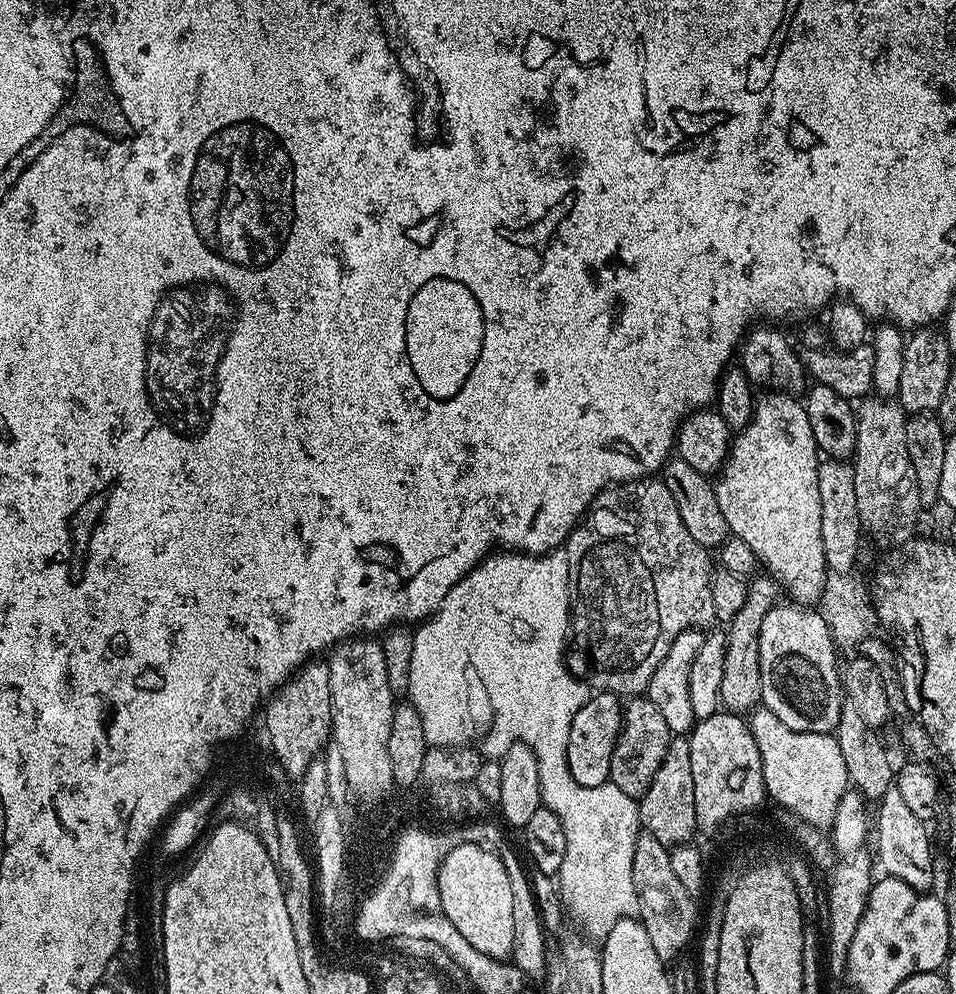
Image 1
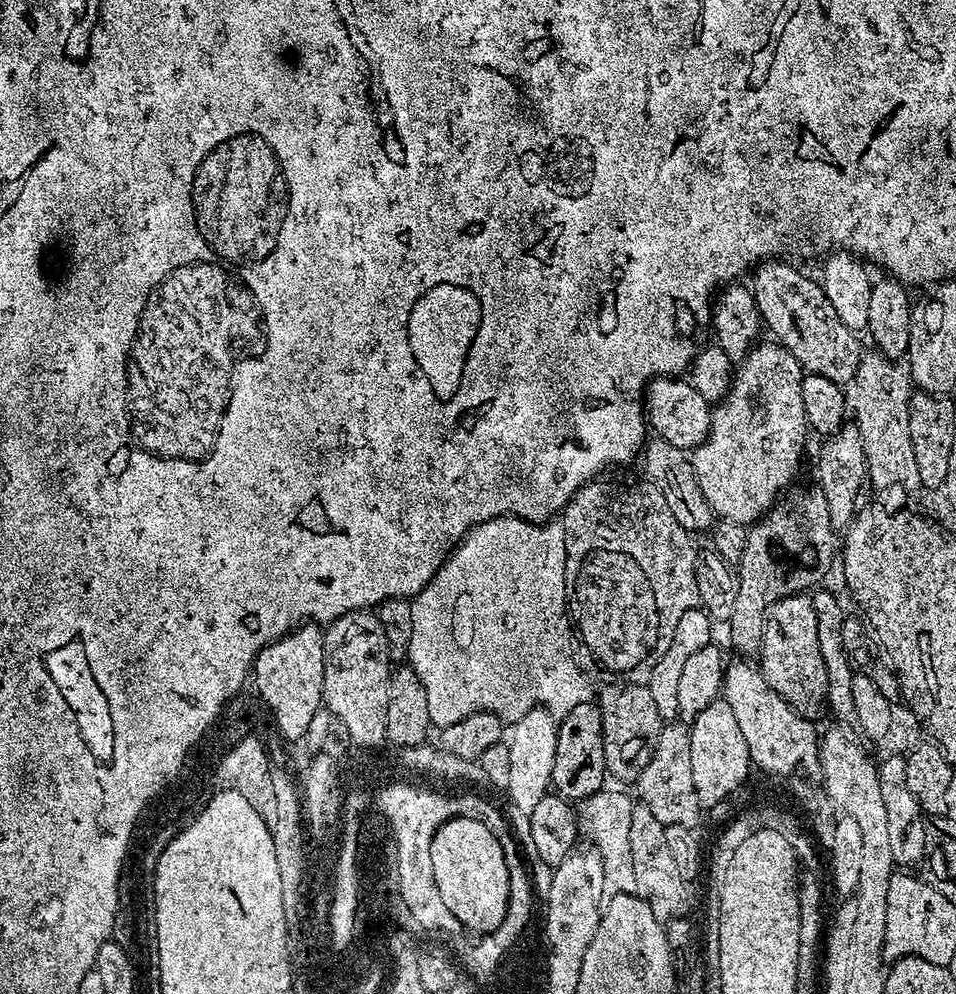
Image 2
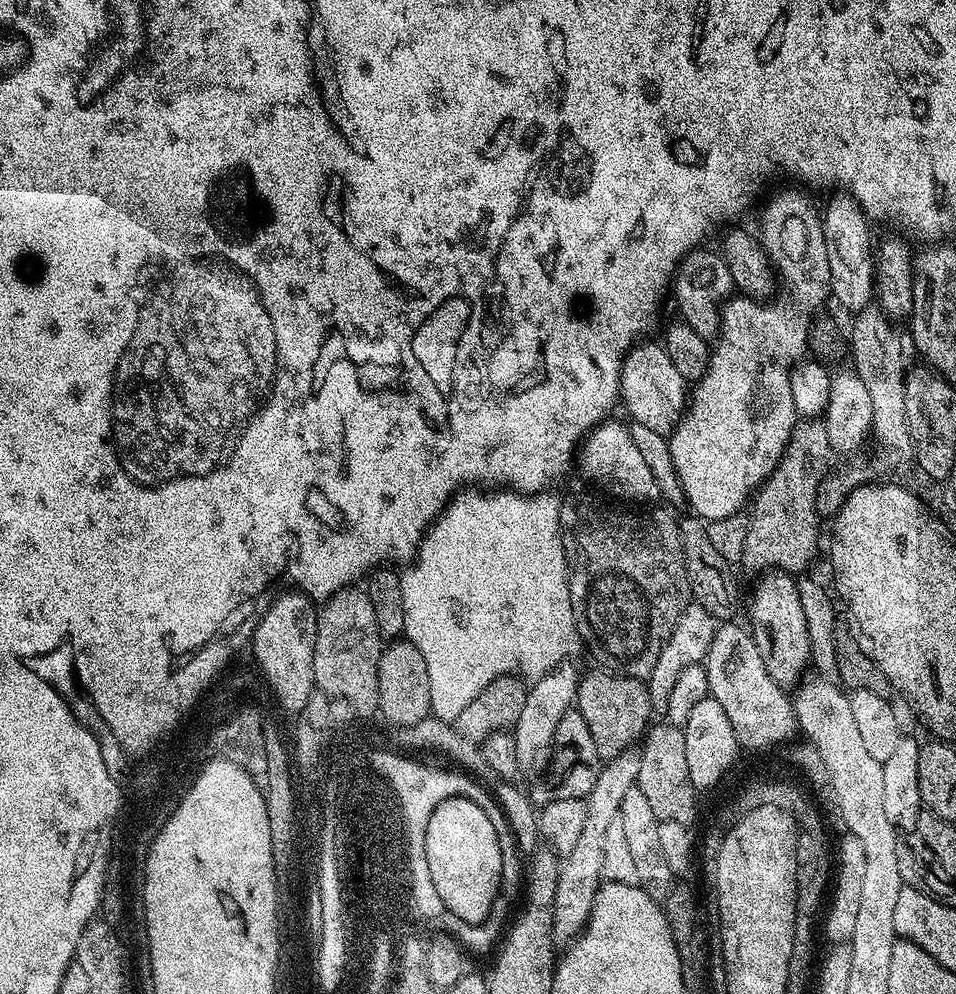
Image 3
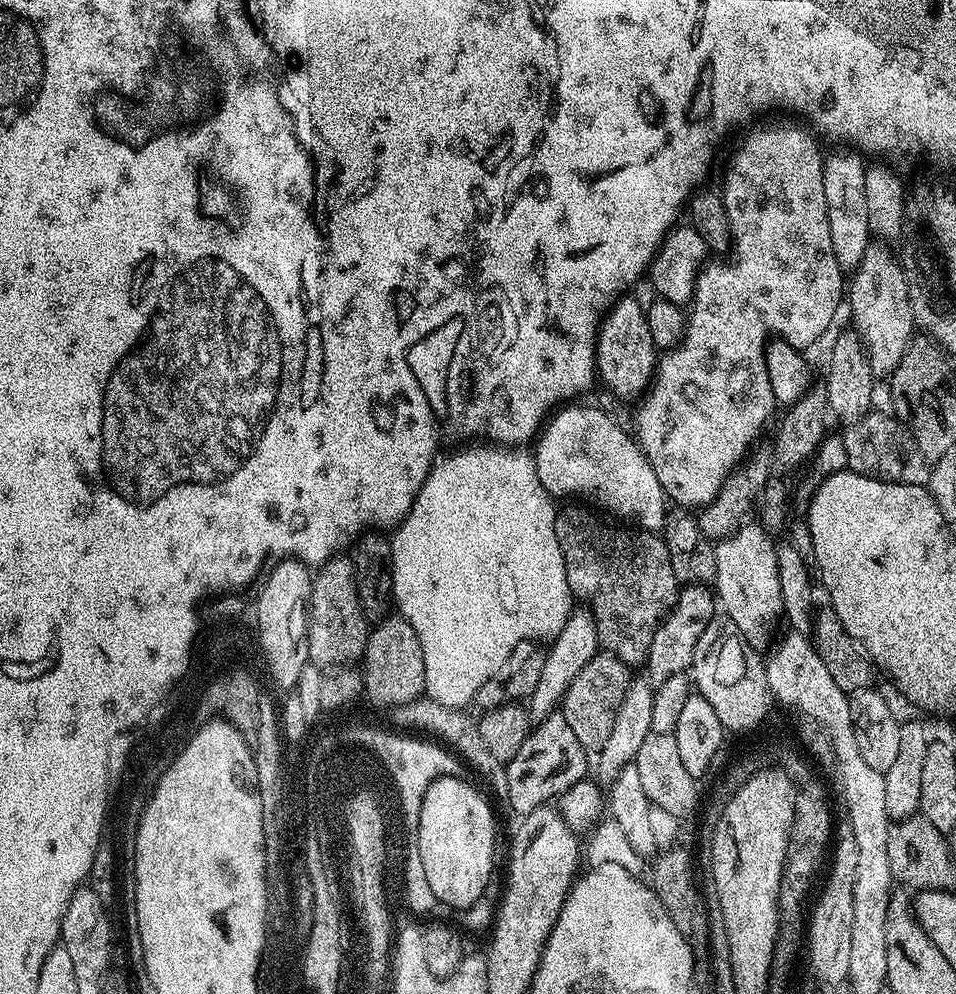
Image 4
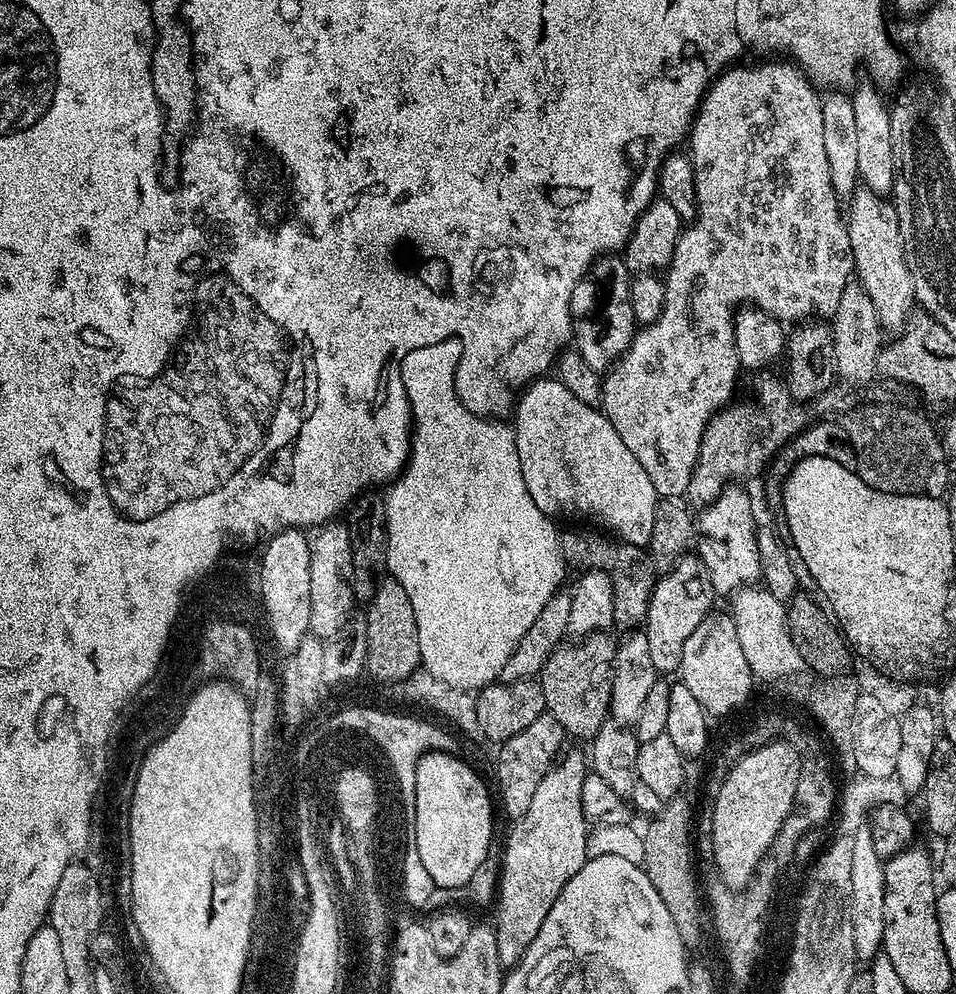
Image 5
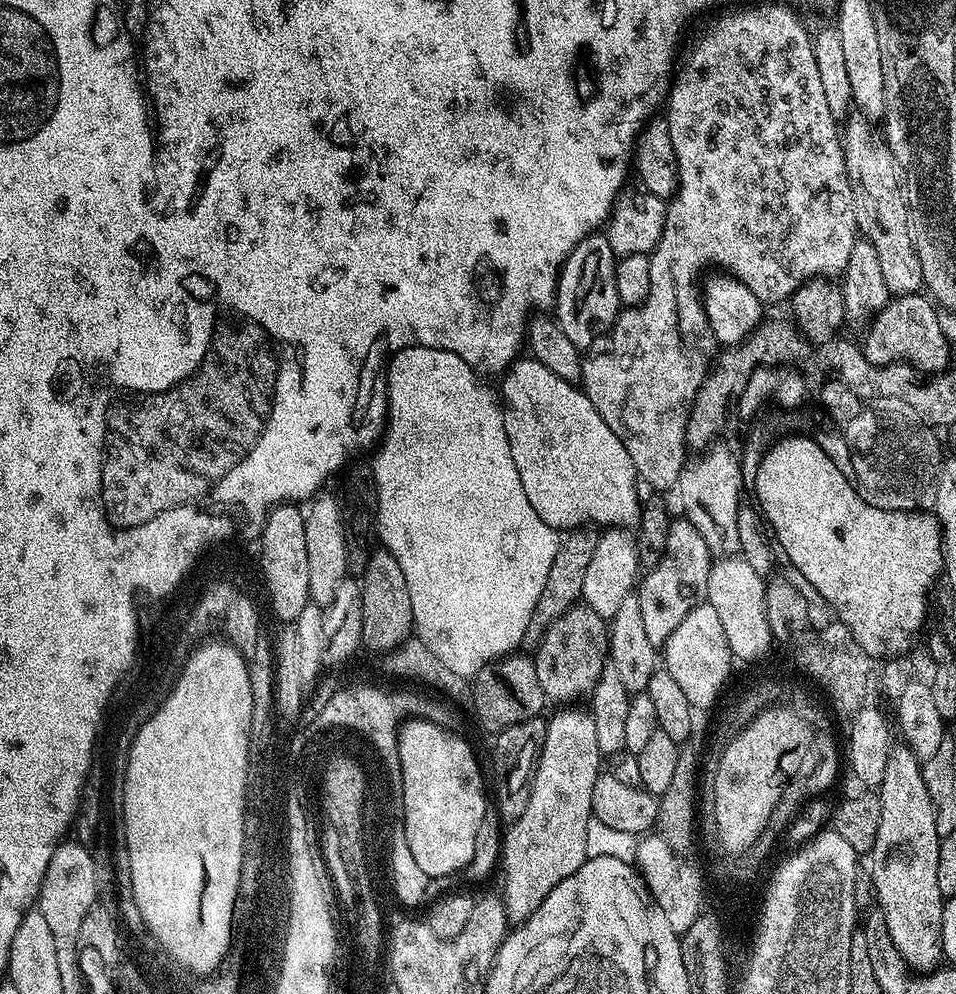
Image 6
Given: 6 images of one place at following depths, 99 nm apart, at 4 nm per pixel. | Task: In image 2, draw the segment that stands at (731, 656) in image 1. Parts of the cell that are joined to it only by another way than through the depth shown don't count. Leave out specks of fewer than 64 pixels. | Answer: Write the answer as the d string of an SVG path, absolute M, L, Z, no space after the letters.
M809 486L797 494L796 501L783 500L773 504L746 534L746 551L736 576L738 598L726 625L728 640L740 658L755 657L764 647L768 609L784 596L798 596L823 585L832 568L832 555L838 552L838 538L820 488Z

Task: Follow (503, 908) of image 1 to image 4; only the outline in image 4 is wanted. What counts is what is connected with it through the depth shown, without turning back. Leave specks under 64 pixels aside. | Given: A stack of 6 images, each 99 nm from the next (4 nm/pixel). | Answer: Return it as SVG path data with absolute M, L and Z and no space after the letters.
M442 776L433 781L424 794L424 801L421 806L420 827L416 829L416 838L418 840L418 850L422 854L422 870L426 870L426 882L430 882L430 890L436 895L437 901L448 903L453 910L465 910L472 904L478 902L481 896L485 895L487 886L494 877L492 863L496 860L496 820L492 817L492 808L488 805L488 800L472 784L467 784L457 776Z

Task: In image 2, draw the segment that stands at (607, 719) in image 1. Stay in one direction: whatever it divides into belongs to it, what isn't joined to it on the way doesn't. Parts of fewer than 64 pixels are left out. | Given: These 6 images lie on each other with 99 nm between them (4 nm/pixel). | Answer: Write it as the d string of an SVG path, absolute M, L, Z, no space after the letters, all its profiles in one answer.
M589 702L574 706L559 721L556 729L556 753L551 787L555 795L569 802L585 800L605 787L606 754L602 750L602 714L599 703Z

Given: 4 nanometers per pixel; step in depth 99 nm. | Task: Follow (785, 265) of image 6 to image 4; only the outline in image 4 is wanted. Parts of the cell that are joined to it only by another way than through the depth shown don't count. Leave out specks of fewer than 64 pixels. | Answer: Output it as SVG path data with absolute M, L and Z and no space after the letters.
M792 123L796 124L768 124L765 128L756 128L753 132L746 133L744 141L733 150L732 157L728 160L728 169L724 172L724 192L722 191L726 218L732 227L730 255L727 258L716 258L716 261L713 259L705 263L696 275L696 288L692 292L690 307L686 312L684 336L675 348L667 349L659 357L656 374L648 386L648 391L634 408L634 429L636 428L634 439L650 462L654 474L658 474L658 482L665 497L671 503L673 500L676 506L684 510L699 510L712 501L722 490L728 475L735 468L740 467L753 451L752 443L763 434L764 427L768 423L769 425L773 423L778 405L774 398L774 390L770 388L764 357L764 349L768 347L770 338L779 338L790 346L808 350L808 347L831 326L840 304L842 308L846 300L846 272L838 266L838 258L834 258L834 245L830 242L830 218L826 218L826 190L822 187L825 153L820 152L821 141L803 123Z

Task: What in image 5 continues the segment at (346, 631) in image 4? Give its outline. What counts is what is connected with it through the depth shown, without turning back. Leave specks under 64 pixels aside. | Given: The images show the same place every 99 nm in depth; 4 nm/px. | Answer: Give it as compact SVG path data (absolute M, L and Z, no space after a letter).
M329 522L317 527L314 535L310 540L310 632L327 642L340 635L353 615L350 534L347 523Z

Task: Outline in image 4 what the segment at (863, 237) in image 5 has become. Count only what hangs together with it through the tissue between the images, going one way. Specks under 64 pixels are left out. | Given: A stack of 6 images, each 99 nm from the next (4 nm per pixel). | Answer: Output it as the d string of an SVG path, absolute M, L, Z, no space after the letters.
M884 242L869 243L866 254L862 254L862 262L851 273L846 284L846 304L852 307L851 327L860 335L873 377L876 378L891 377L902 362L902 354L906 354L914 339L908 279L904 276L904 265L897 253L895 256L888 248L891 247Z

